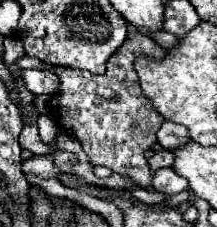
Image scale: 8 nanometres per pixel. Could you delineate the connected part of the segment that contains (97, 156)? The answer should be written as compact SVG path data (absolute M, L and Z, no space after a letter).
M136 32L108 60L106 74L96 76L86 70L60 68L56 74L60 76L62 92L50 98L48 112L58 126L80 140L94 166L108 166L112 172L136 180L140 188L152 190L154 172L150 170L144 152L156 142L156 132L165 120L140 88L134 70L134 60L140 54L160 58L164 56L164 50L152 38Z

